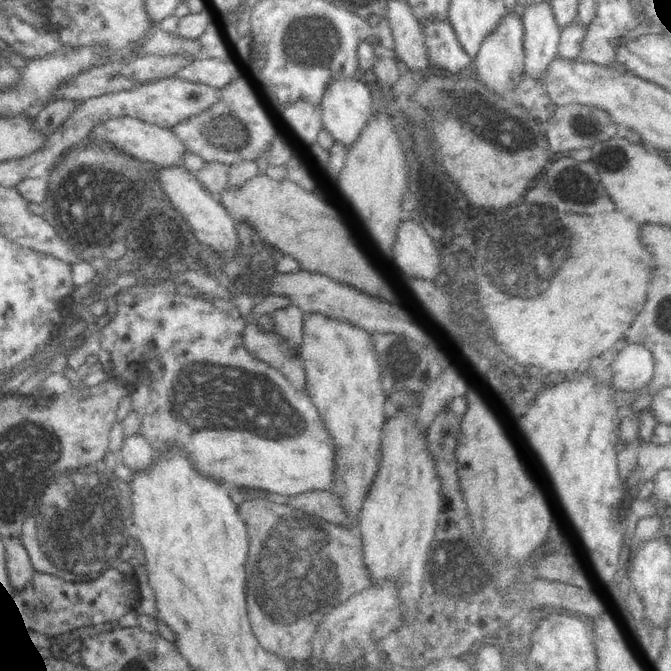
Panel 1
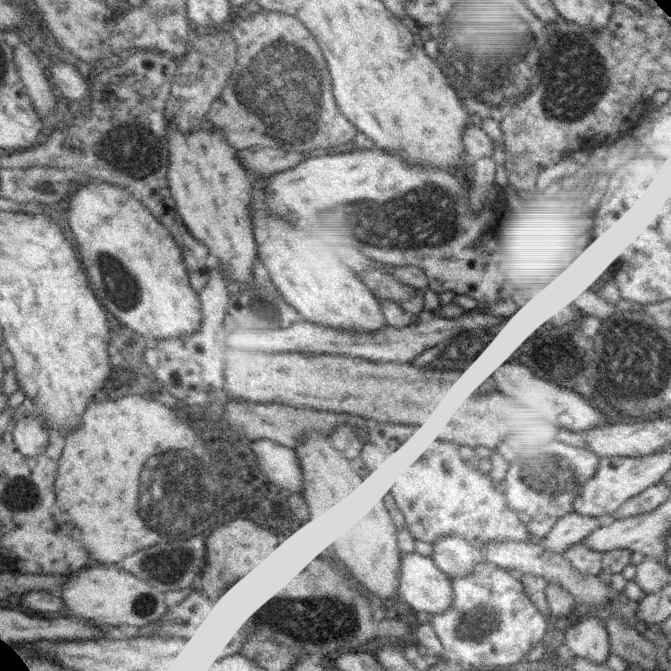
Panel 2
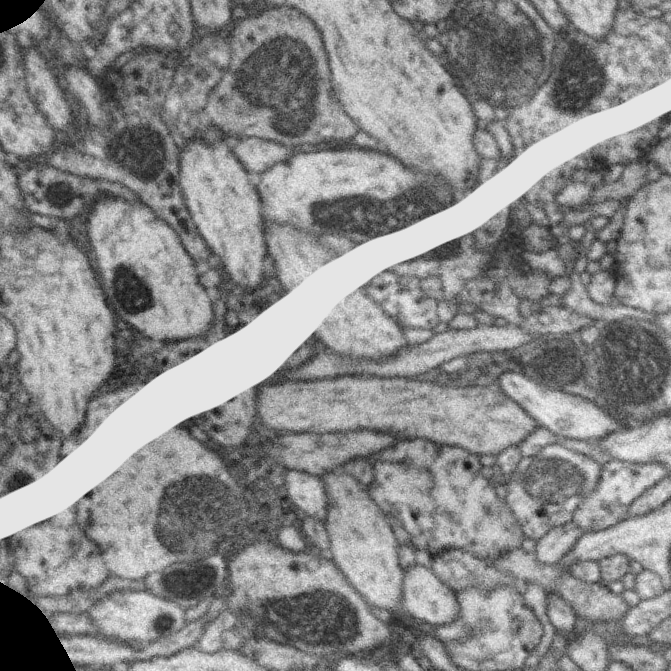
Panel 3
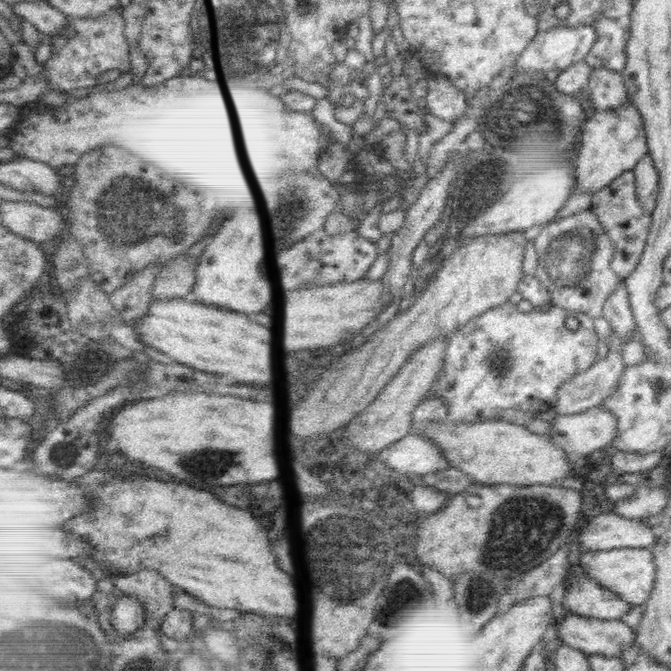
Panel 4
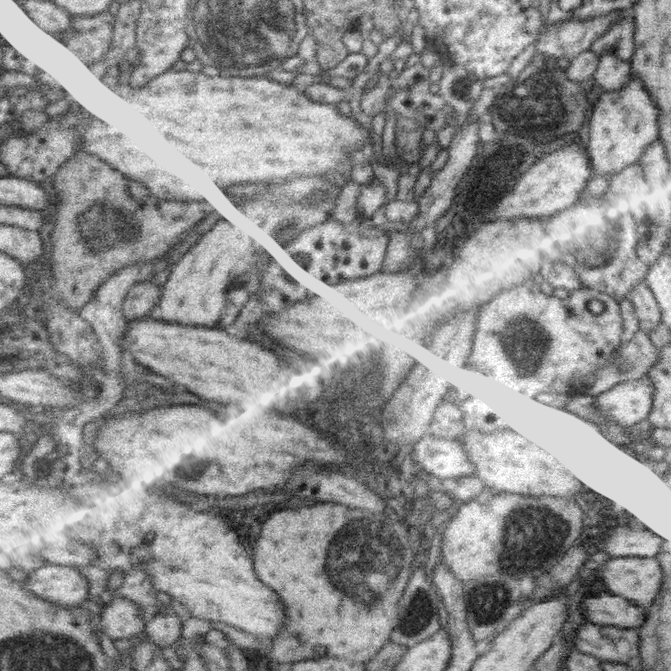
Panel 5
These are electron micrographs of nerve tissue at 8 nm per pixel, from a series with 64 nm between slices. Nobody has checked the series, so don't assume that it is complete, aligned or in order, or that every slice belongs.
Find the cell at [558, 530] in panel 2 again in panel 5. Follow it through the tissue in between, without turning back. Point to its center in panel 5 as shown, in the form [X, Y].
[641, 299]

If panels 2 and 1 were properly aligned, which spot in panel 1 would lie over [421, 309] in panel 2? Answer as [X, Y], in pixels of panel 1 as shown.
[260, 311]

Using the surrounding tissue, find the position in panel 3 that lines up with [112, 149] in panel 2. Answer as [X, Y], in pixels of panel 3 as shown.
[119, 150]

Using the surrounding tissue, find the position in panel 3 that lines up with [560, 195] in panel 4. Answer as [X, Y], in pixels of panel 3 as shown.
[602, 436]

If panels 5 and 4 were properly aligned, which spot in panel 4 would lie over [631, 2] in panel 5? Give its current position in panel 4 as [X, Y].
[625, 12]

